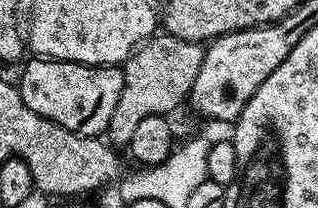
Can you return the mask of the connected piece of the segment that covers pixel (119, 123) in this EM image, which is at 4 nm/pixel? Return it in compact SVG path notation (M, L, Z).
M155 35L149 41L143 41L134 53L121 66L122 94L116 103L116 111L112 111L112 119L108 130L108 140L115 147L129 146L133 132L148 115L170 115L181 101L185 102L190 95L192 83L196 83L196 75L200 75L205 48L197 41L185 41L169 35Z

